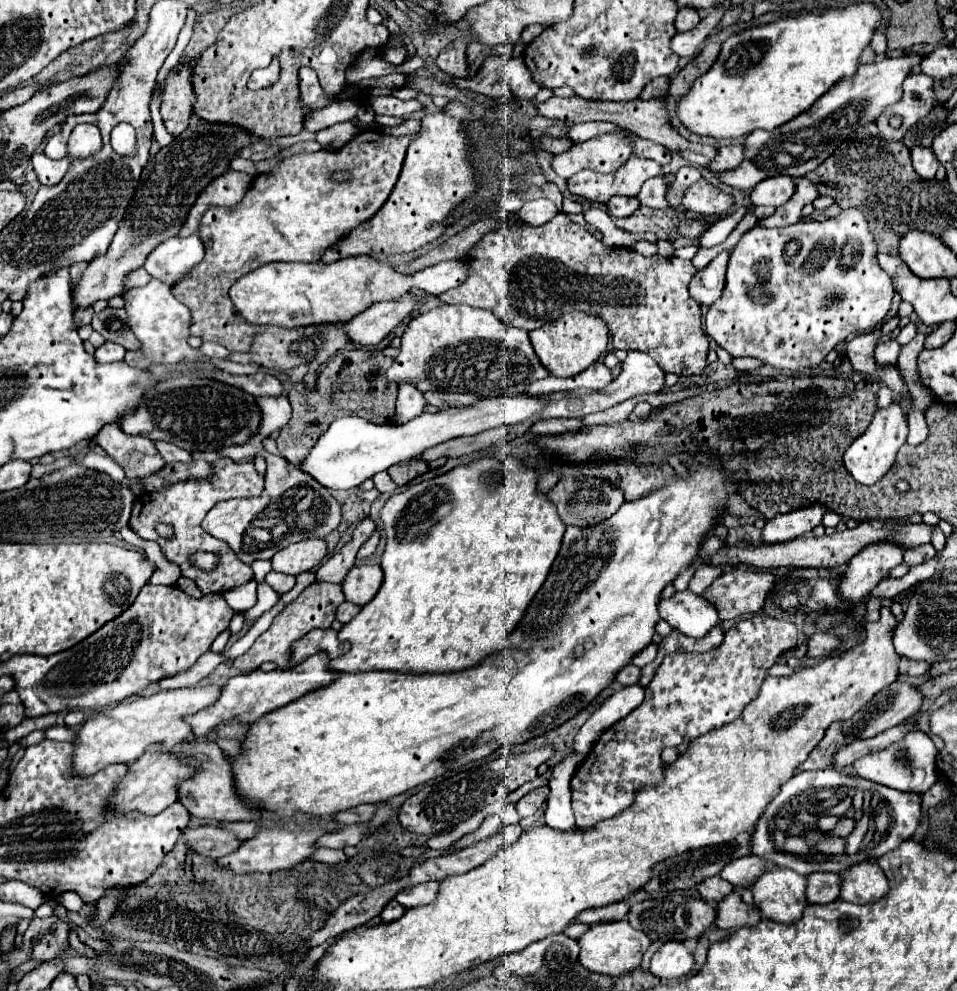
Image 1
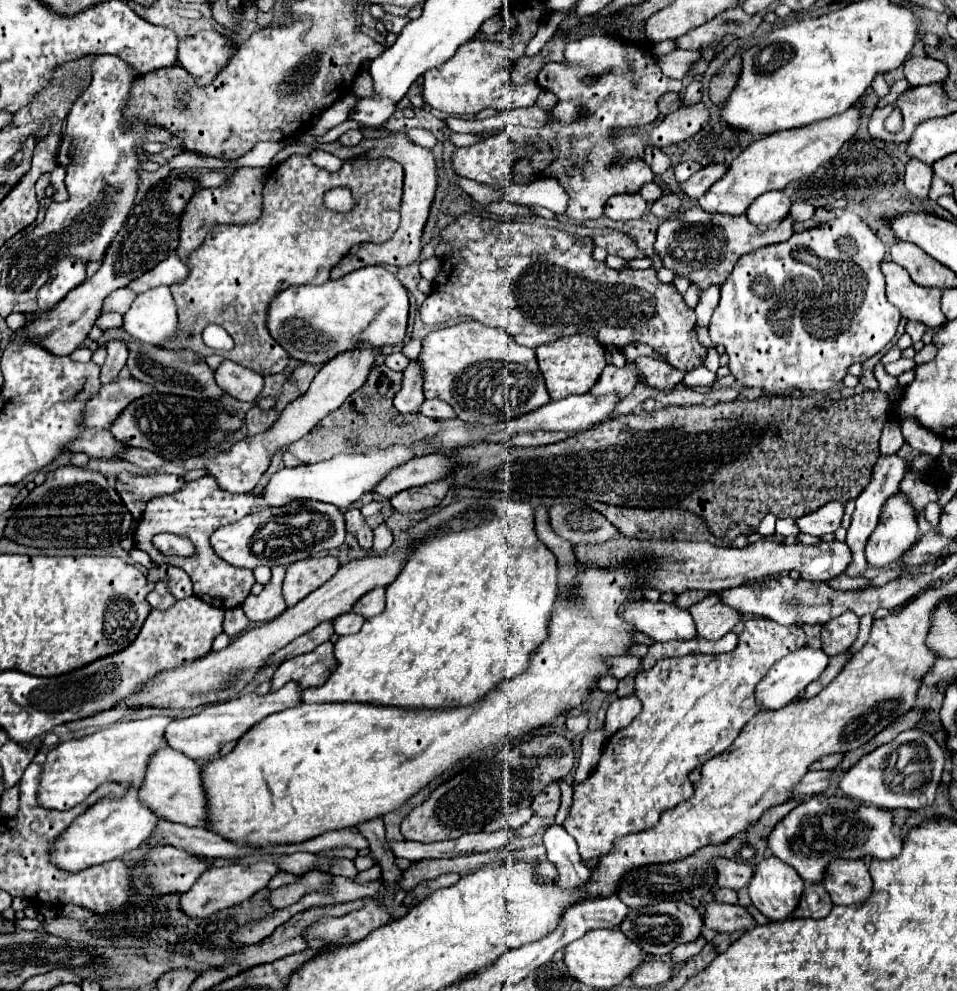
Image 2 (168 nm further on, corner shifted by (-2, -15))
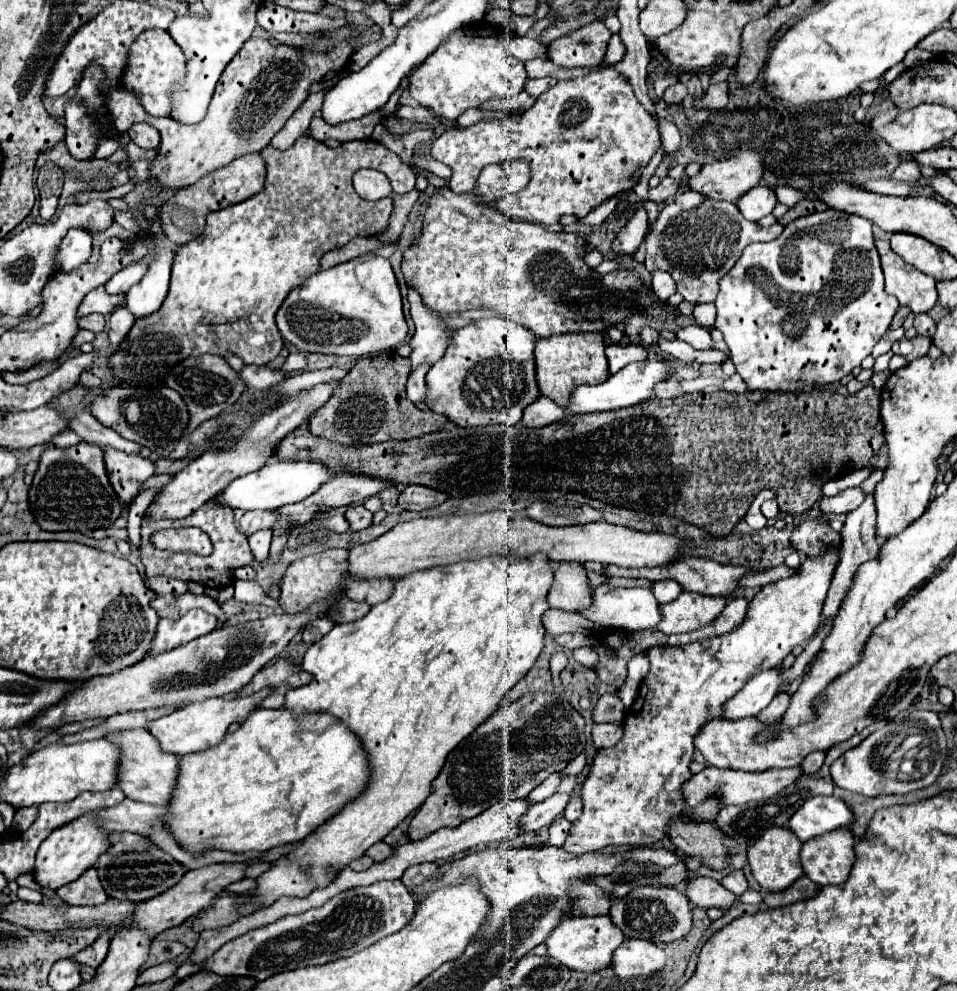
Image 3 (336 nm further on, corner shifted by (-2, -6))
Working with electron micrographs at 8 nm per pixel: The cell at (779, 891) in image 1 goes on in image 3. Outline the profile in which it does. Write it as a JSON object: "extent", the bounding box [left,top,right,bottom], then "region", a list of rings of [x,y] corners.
{"extent":[748,827,804,893],"region":[[[770,827],[748,849],[748,863],[750,863],[752,875],[764,891],[768,891],[768,893],[784,891],[804,875],[804,869],[800,863],[800,849],[802,849],[802,843],[786,827]]]}

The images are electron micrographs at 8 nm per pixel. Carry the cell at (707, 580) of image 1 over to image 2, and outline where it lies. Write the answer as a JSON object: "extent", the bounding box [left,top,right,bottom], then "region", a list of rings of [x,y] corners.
{"extent":[676,592,708,608],"region":[[[682,592],[682,594],[678,594],[676,596],[676,606],[678,608],[690,608],[692,604],[696,604],[696,602],[700,602],[702,598],[706,598],[708,594],[706,592]]]}

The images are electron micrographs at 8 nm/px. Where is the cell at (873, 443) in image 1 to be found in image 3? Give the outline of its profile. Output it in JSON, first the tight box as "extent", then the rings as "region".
{"extent":[822,493,880,617],"region":[[[868,493],[864,503],[856,509],[856,511],[850,511],[847,514],[844,527],[840,534],[842,537],[842,551],[840,551],[840,561],[836,565],[836,571],[834,571],[830,589],[828,589],[828,597],[824,601],[824,609],[822,609],[822,615],[826,617],[832,617],[838,613],[840,605],[842,605],[842,599],[844,595],[848,593],[850,585],[852,585],[852,577],[854,577],[854,571],[866,561],[876,558],[876,555],[880,551],[880,543],[876,538],[876,507],[874,507],[874,495]]]}

